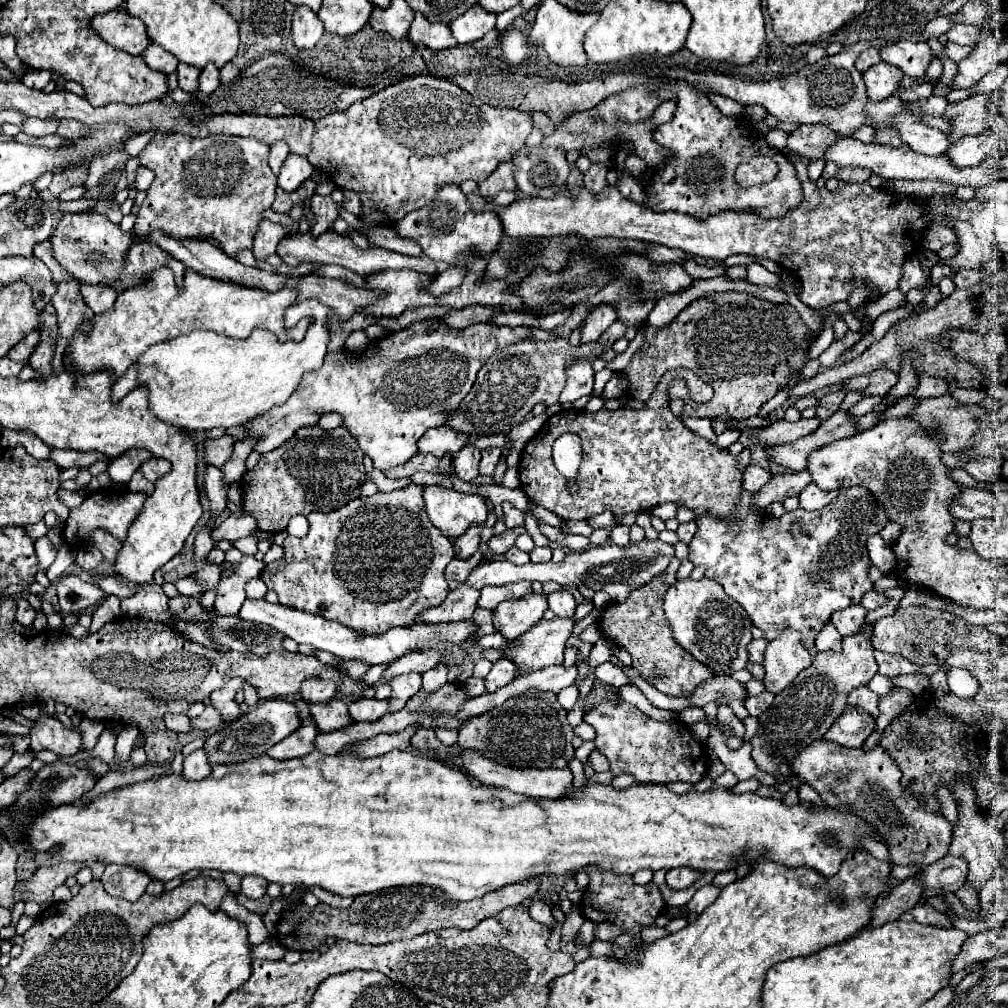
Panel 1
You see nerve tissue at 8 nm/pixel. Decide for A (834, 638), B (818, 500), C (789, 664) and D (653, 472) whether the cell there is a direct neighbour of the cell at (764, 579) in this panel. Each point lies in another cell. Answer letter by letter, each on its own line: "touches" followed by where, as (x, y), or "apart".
A: touches (819, 632)
B: touches (822, 507)
C: touches (796, 632)
D: touches (713, 514)

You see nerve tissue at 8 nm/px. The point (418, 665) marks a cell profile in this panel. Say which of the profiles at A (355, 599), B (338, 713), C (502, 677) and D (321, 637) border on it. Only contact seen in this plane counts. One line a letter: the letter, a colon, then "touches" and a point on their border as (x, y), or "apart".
A: apart
B: apart
C: apart
D: touches (412, 652)

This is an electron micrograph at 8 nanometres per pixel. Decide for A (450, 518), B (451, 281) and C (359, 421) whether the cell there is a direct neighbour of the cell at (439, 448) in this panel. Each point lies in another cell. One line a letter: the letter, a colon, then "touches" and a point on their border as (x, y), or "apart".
A: apart
B: apart
C: touches (424, 433)

